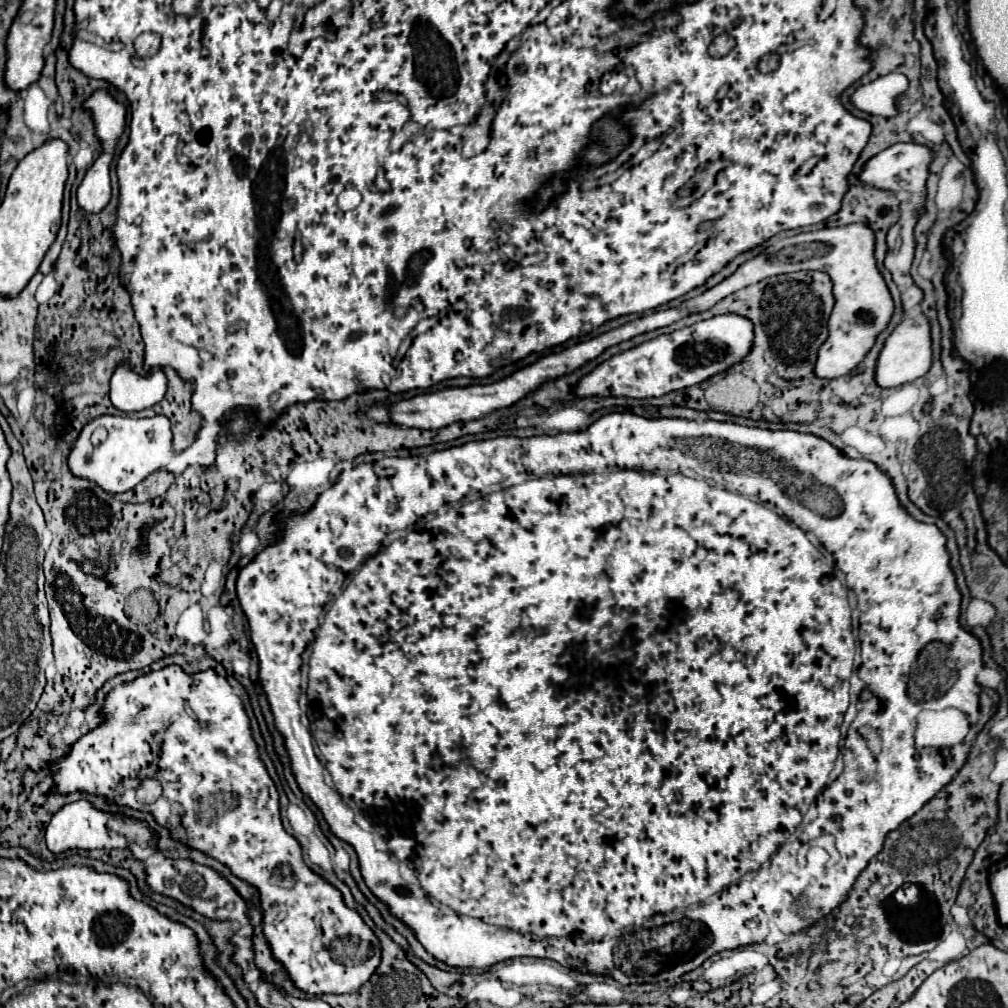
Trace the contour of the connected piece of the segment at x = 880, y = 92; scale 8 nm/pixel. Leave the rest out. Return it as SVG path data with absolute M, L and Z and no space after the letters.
M888 73L866 85L860 85L850 95L850 101L864 113L892 117L892 113L896 113L896 95L906 91L906 87L908 79L902 73Z

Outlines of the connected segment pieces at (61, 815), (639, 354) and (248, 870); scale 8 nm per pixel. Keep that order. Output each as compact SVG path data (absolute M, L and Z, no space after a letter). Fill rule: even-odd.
M76 801L70 805L64 805L50 821L48 829L46 829L46 845L52 853L60 853L60 851L68 851L68 849L130 849L132 855L140 861L146 861L148 853L142 853L142 849L148 847L140 847L136 843L128 843L122 835L112 833L110 829L106 829L106 813L94 809L88 801ZM144 855L144 859L142 859Z
M734 313L716 315L606 359L588 375L584 375L578 385L572 387L572 393L576 397L660 397L684 387L692 387L720 371L730 369L748 355L748 349L752 349L752 323Z
M168 665L114 687L106 695L100 715L102 723L96 729L82 735L64 757L50 763L54 781L52 793L68 795L82 791L104 797L110 803L114 801L116 805L152 813L156 823L170 831L172 839L224 863L238 879L258 889L264 913L264 939L270 945L272 957L284 965L288 979L298 989L310 995L342 995L360 989L380 965L380 943L360 915L344 905L340 891L306 867L298 841L284 831L278 809L278 791L268 777L264 763L256 755L250 719L230 683L214 669L190 675L178 665ZM158 731L164 731L164 741L160 743L160 761L154 777L162 781L164 795L156 803L144 807L134 797L136 787L140 785L136 773L150 763L150 741Z

